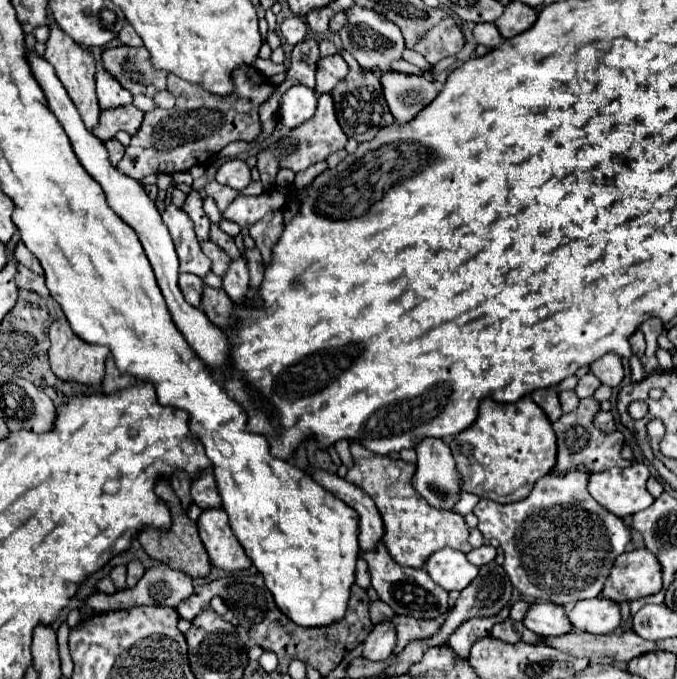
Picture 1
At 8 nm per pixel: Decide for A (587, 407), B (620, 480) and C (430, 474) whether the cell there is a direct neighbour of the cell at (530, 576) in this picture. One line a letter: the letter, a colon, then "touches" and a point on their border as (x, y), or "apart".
A: touches (567, 471)
B: touches (599, 502)
C: apart

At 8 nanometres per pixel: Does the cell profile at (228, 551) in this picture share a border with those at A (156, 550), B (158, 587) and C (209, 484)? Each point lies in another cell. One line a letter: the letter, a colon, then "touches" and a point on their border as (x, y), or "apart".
A: touches (203, 545)
B: apart
C: touches (212, 508)

